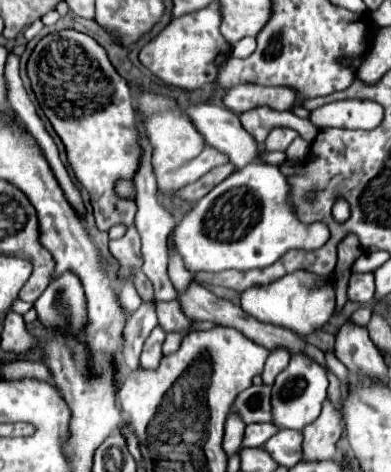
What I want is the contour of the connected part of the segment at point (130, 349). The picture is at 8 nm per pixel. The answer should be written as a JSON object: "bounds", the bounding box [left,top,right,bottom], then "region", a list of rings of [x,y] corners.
{"bounds":[123,303,157,369],"region":[[[141,303],[141,307],[129,317],[127,327],[123,331],[125,335],[125,345],[123,345],[123,363],[129,369],[139,367],[139,355],[143,349],[145,339],[149,333],[157,327],[157,313],[153,303]]]}

